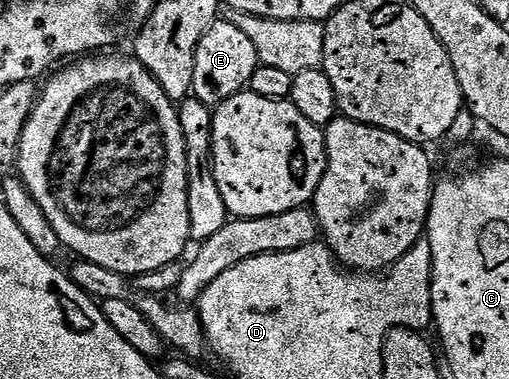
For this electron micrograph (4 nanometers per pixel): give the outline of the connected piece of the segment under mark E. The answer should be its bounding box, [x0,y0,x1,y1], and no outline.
[191,21,259,107]

